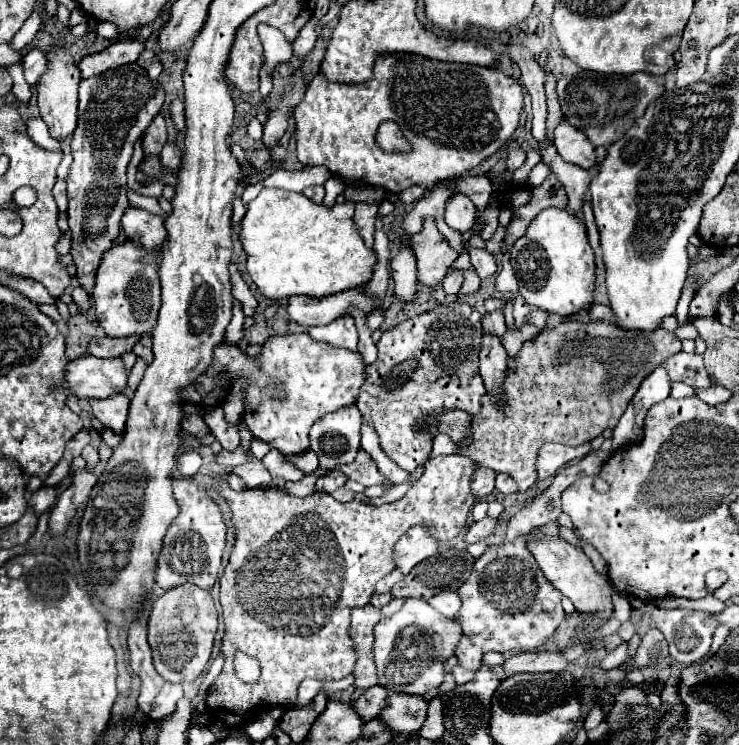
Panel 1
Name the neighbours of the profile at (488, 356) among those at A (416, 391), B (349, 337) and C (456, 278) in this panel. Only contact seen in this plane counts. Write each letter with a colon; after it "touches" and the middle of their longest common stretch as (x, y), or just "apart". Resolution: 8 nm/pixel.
A: touches (478, 365)
B: apart
C: apart

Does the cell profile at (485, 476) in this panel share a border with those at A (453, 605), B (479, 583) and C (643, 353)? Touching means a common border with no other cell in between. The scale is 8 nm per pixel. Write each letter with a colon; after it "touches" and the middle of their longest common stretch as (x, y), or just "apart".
A: apart
B: apart
C: touches (487, 468)

